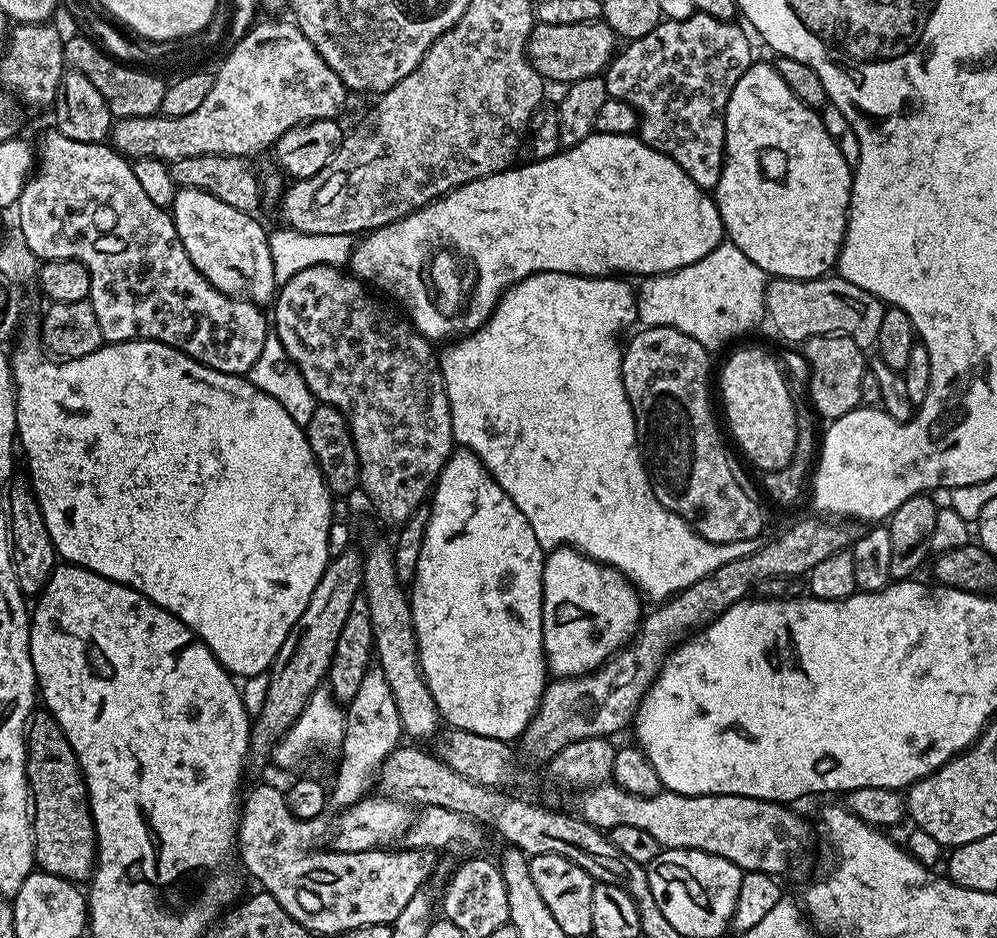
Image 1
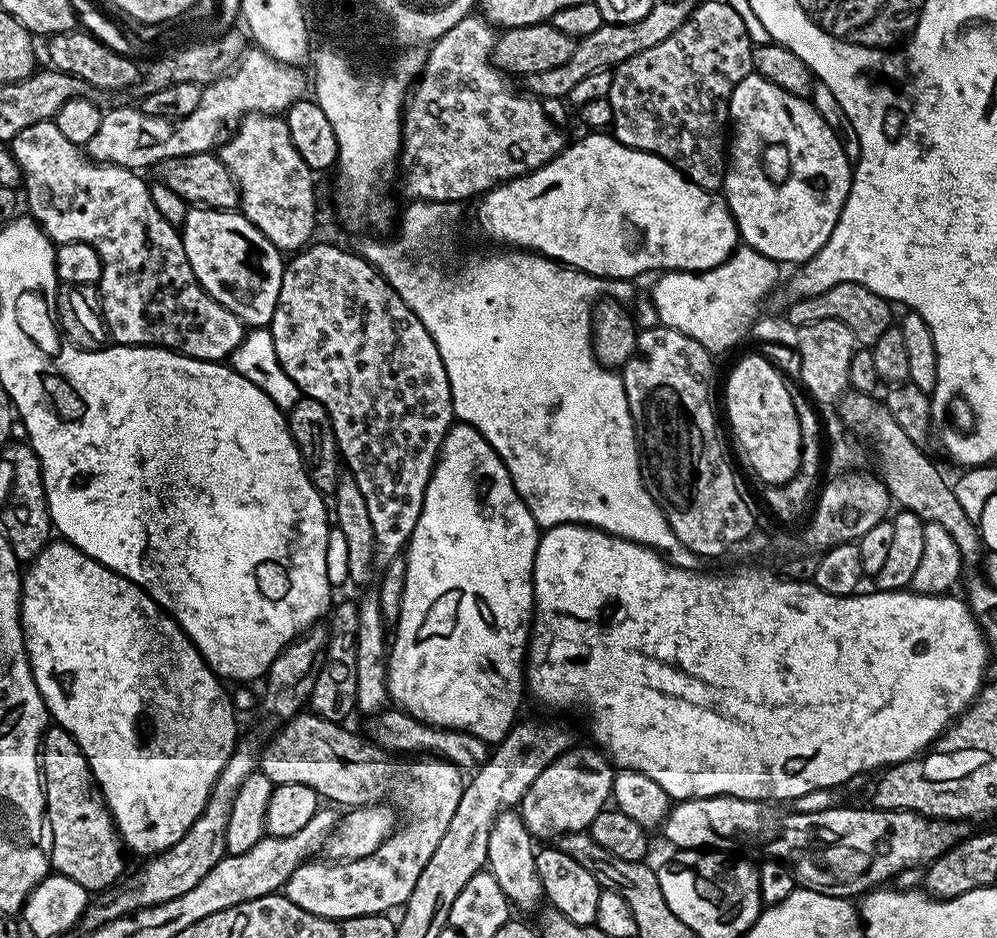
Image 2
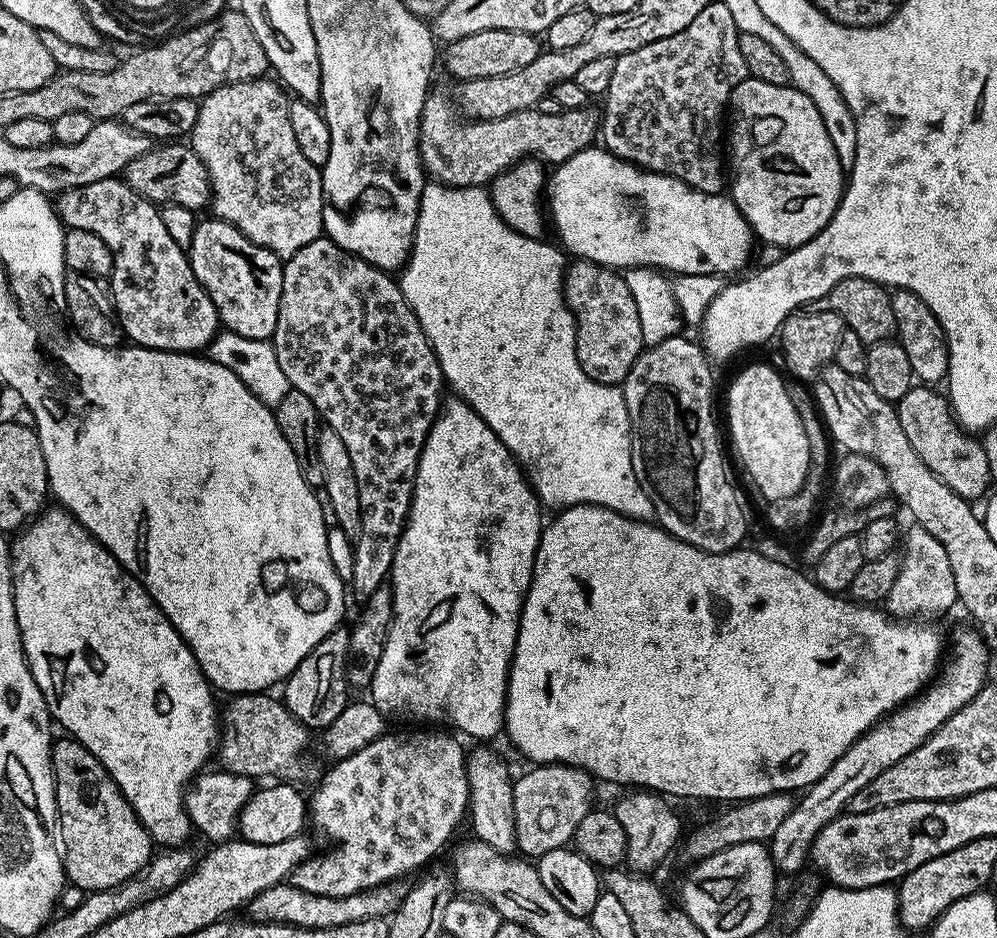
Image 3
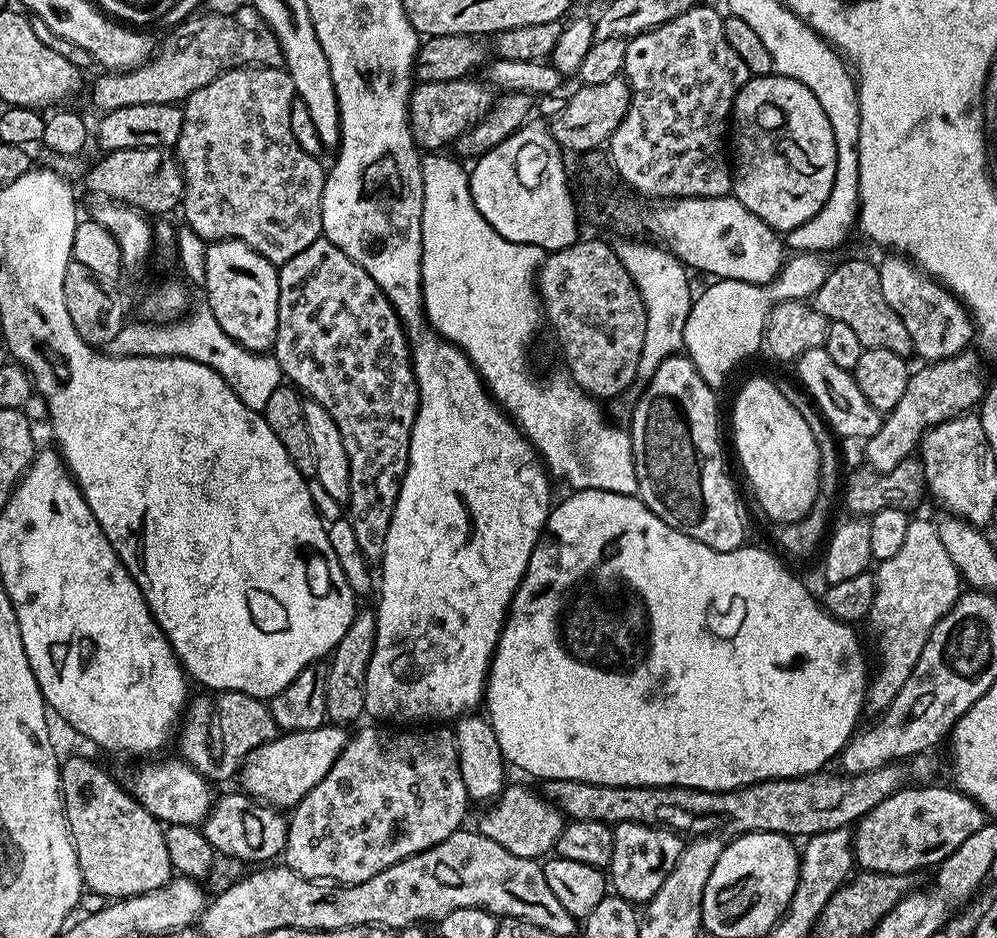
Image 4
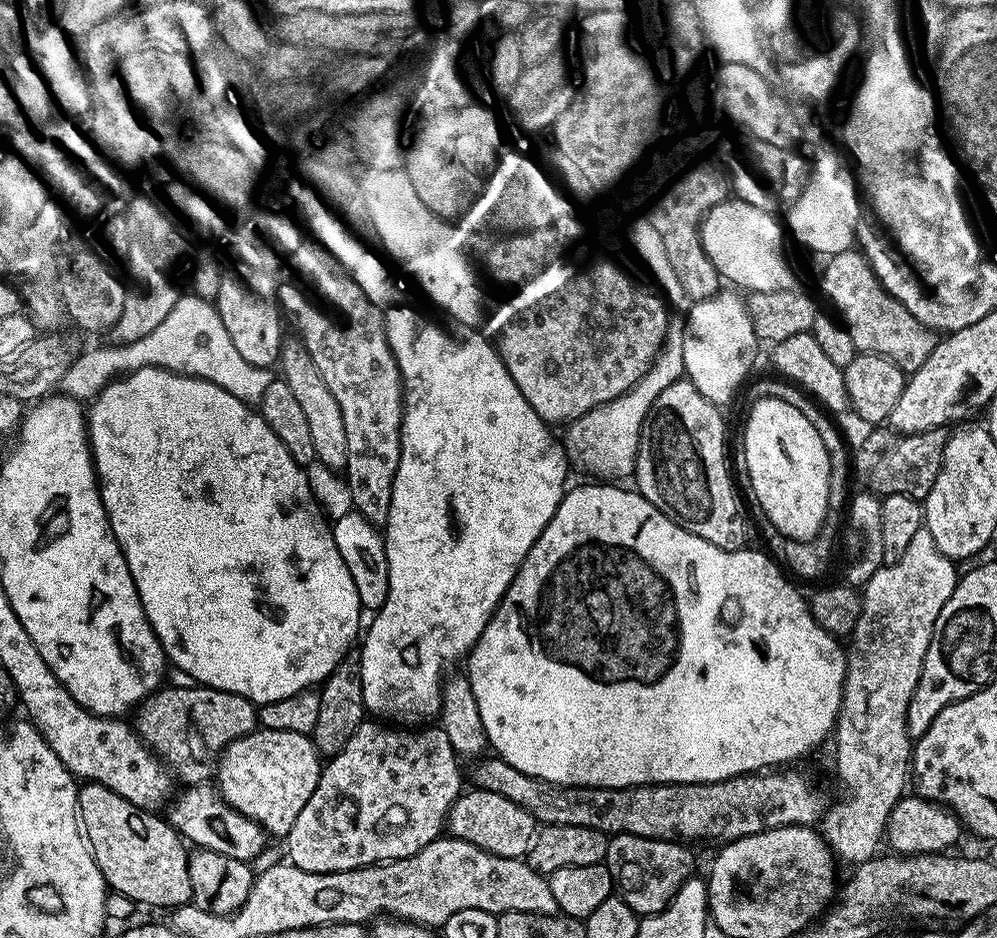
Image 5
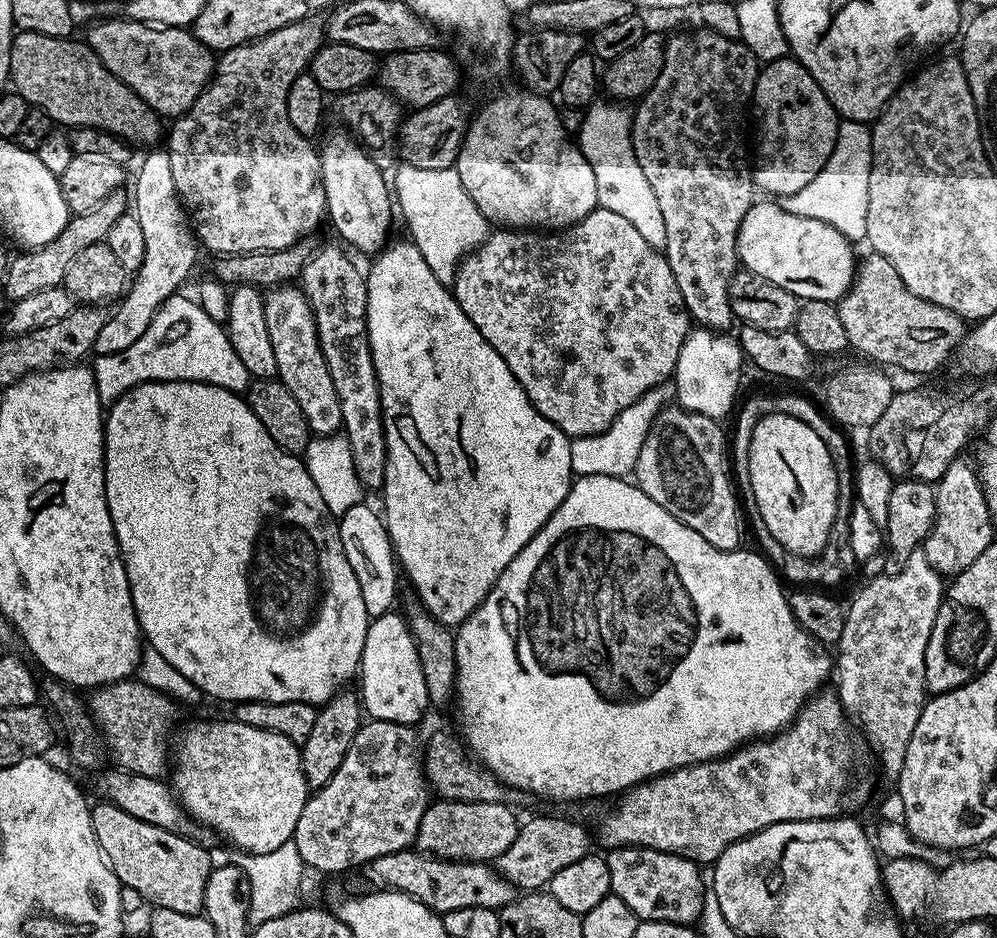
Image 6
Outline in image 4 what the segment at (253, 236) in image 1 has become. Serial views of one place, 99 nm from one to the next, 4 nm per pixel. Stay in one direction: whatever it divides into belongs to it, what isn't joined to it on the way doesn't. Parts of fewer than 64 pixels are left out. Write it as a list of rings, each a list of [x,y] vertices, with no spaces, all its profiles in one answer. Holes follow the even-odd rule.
[[[214,240],[206,250],[206,278],[202,285],[203,291],[208,291],[206,306],[218,318],[218,326],[234,338],[246,350],[267,353],[276,343],[278,330],[278,290],[280,289],[280,274],[277,265],[272,264],[258,250],[246,246],[241,240]]]

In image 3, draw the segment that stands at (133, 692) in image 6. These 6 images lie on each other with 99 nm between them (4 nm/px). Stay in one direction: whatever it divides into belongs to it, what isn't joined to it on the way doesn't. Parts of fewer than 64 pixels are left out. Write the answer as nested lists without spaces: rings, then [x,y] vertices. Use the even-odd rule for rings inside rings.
[[[246,692],[243,694],[236,694],[231,697],[232,700],[218,716],[218,760],[222,763],[223,771],[233,772],[234,774],[242,774],[243,776],[250,776],[253,778],[259,778],[259,776],[276,776],[277,781],[280,782],[301,782],[312,772],[312,760],[308,757],[308,736],[310,736],[310,730],[302,722],[298,722],[298,718],[294,718],[294,714],[290,714],[290,710],[284,705],[283,699],[272,697],[272,694],[265,694],[262,692]]]

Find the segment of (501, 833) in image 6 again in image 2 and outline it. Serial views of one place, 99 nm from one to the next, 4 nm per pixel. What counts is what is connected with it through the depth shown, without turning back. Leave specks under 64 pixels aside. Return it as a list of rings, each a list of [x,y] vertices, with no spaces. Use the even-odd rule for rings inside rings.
[[[573,746],[535,778],[520,800],[518,811],[534,838],[559,838],[568,832],[591,829],[594,818],[604,811],[612,794],[614,765],[599,748]]]

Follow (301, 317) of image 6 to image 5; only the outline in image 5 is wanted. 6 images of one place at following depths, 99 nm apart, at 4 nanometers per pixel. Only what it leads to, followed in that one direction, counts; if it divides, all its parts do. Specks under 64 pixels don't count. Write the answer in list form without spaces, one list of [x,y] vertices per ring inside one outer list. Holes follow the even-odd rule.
[[[292,338],[289,344],[287,341],[281,347],[278,364],[279,367],[284,367],[282,379],[286,382],[286,386],[290,386],[294,399],[300,404],[306,422],[310,425],[316,460],[333,470],[344,469],[348,459],[346,458],[346,422],[342,422],[342,410],[338,410],[338,402],[335,401],[334,394],[330,394],[326,382],[322,382],[318,370],[314,370],[314,362],[310,362],[310,354],[301,346],[299,339]]]

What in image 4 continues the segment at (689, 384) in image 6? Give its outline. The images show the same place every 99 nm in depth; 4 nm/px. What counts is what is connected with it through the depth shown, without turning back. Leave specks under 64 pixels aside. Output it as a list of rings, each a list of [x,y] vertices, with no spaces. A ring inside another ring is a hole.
[[[801,251],[793,256],[796,257],[793,260],[791,257],[781,267],[776,279],[771,280],[769,284],[751,284],[741,280],[717,279],[701,296],[699,293],[693,299],[692,309],[689,312],[689,317],[686,318],[683,351],[692,359],[698,374],[702,374],[702,378],[707,384],[719,386],[747,356],[752,356],[756,351],[758,353],[761,351],[764,343],[764,323],[775,304],[786,300],[807,301],[816,295],[816,291],[822,286],[822,282],[826,282],[830,264],[823,260],[825,258],[823,255]]]

